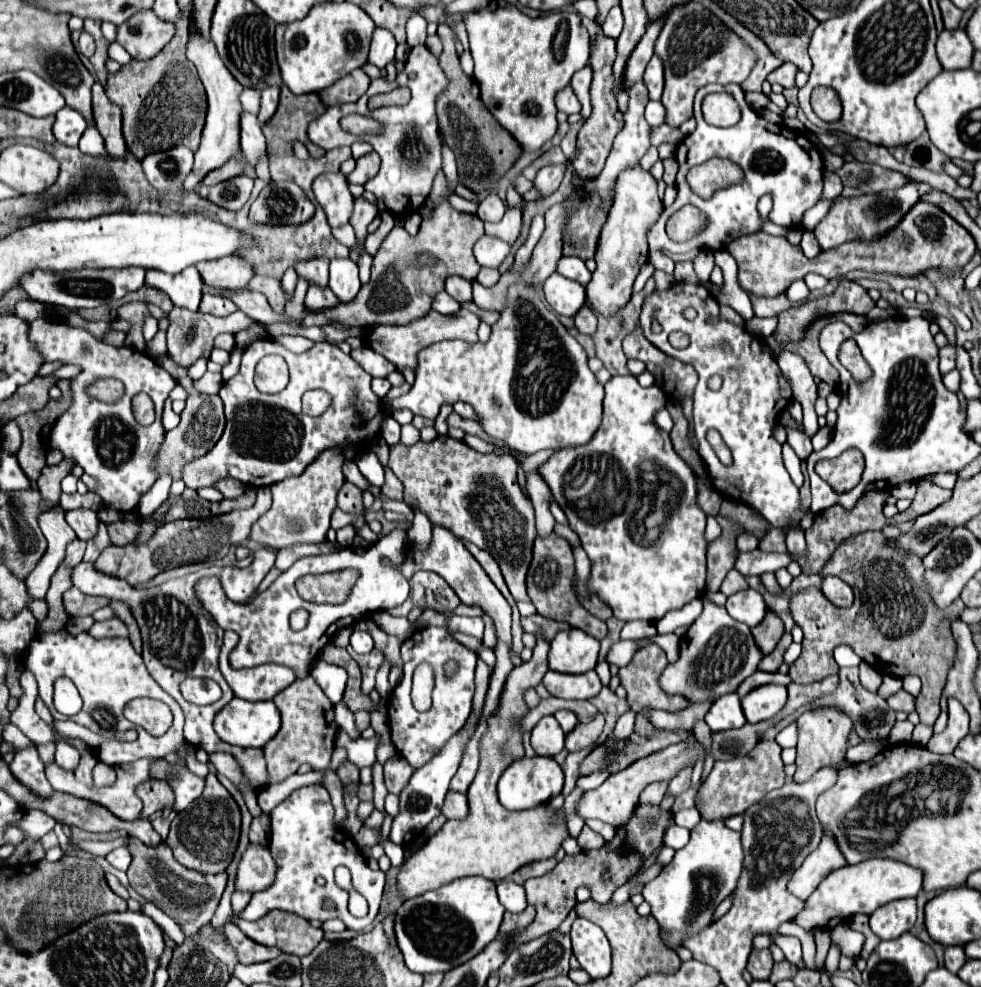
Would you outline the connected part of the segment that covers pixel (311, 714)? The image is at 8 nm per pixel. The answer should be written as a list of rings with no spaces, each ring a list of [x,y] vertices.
[[[297,679],[283,691],[279,691],[273,697],[273,703],[281,711],[281,729],[279,733],[263,747],[267,767],[269,767],[269,779],[271,783],[277,783],[293,773],[297,773],[301,763],[309,763],[315,771],[323,773],[323,787],[329,791],[331,802],[335,807],[335,825],[339,827],[345,819],[345,804],[343,785],[335,773],[329,769],[331,765],[331,753],[335,747],[335,735],[337,735],[337,725],[333,721],[333,705],[321,691],[321,687],[309,679]]]

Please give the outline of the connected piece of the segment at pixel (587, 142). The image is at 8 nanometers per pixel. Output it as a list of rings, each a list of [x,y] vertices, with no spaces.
[[[599,37],[595,43],[595,49],[591,51],[591,67],[593,67],[591,105],[593,105],[593,113],[579,131],[577,157],[573,159],[573,167],[583,179],[593,179],[603,171],[605,159],[609,157],[609,151],[613,147],[613,139],[615,139],[617,131],[621,131],[621,127],[623,127],[619,121],[613,119],[613,113],[617,111],[617,101],[613,99],[613,71],[611,71],[613,59],[615,59],[615,39]]]

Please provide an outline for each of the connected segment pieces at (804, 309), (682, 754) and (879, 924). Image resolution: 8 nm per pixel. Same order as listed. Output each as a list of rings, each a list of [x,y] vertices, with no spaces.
[[[843,279],[839,283],[839,287],[831,295],[821,295],[817,299],[809,299],[809,301],[805,301],[801,305],[795,305],[795,307],[789,307],[789,309],[781,311],[777,315],[779,317],[779,323],[777,323],[777,329],[775,329],[773,337],[775,337],[777,343],[797,343],[797,341],[805,339],[807,329],[817,319],[825,319],[825,317],[831,317],[831,315],[837,315],[837,313],[855,313],[855,315],[863,315],[865,317],[873,307],[875,307],[873,299],[867,295],[867,291],[859,283]]]
[[[677,743],[677,745],[669,745],[645,759],[635,761],[631,767],[613,773],[601,787],[585,791],[583,797],[577,803],[577,815],[587,821],[587,819],[599,819],[603,823],[609,823],[613,827],[619,827],[621,823],[625,823],[625,819],[629,817],[629,813],[635,809],[637,801],[639,801],[639,793],[655,781],[665,781],[665,779],[673,779],[679,769],[683,769],[689,761],[691,761],[691,751],[687,751],[685,743]]]
[[[899,899],[879,907],[871,915],[869,925],[879,939],[895,939],[915,925],[915,917],[917,917],[915,899]]]

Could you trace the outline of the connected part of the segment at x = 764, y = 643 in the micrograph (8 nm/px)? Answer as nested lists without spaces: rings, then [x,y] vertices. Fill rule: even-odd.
[[[769,611],[769,613],[765,615],[763,623],[759,623],[757,627],[751,629],[751,633],[753,633],[753,637],[755,637],[755,643],[757,643],[757,647],[761,649],[763,655],[769,655],[769,653],[775,649],[775,645],[777,645],[777,641],[781,639],[783,631],[785,631],[783,621],[781,621],[773,611]]]

